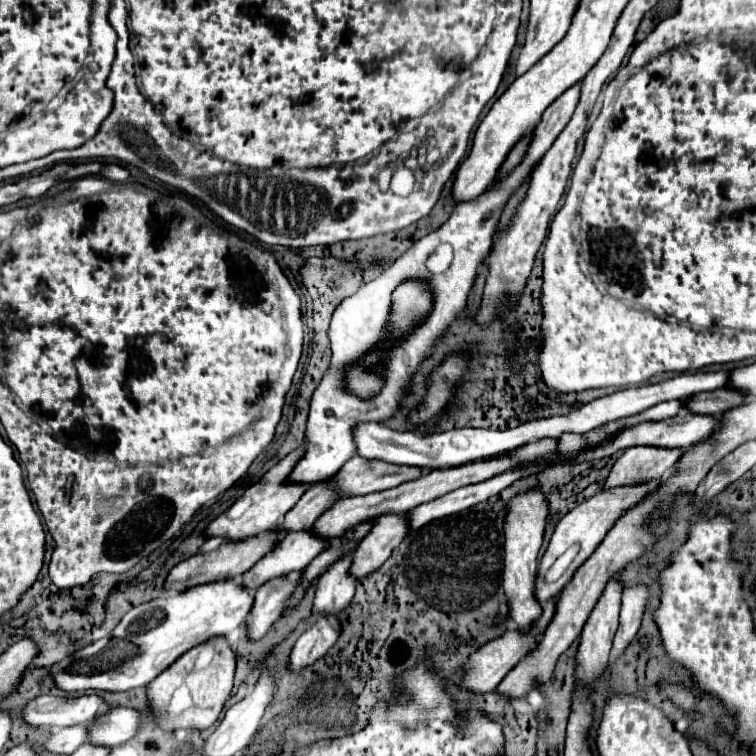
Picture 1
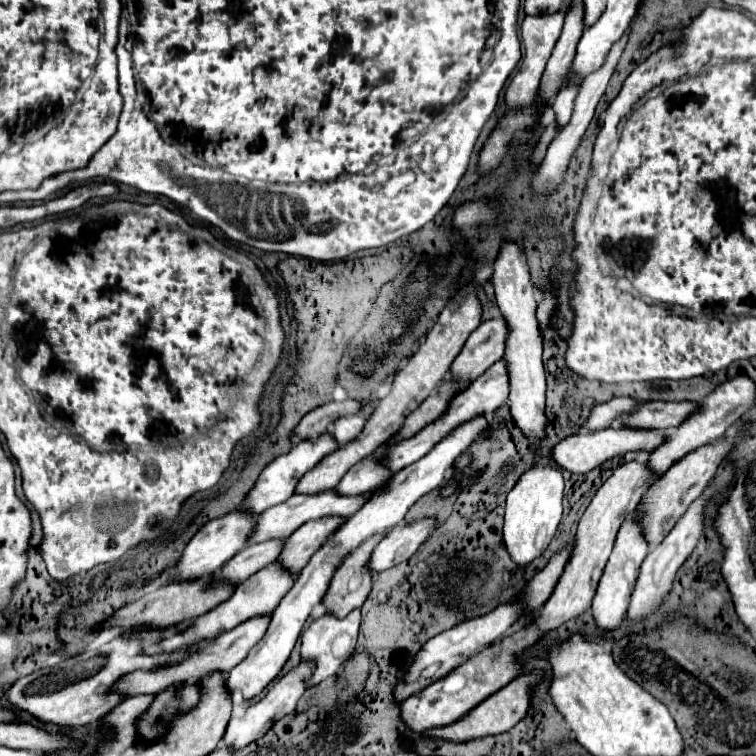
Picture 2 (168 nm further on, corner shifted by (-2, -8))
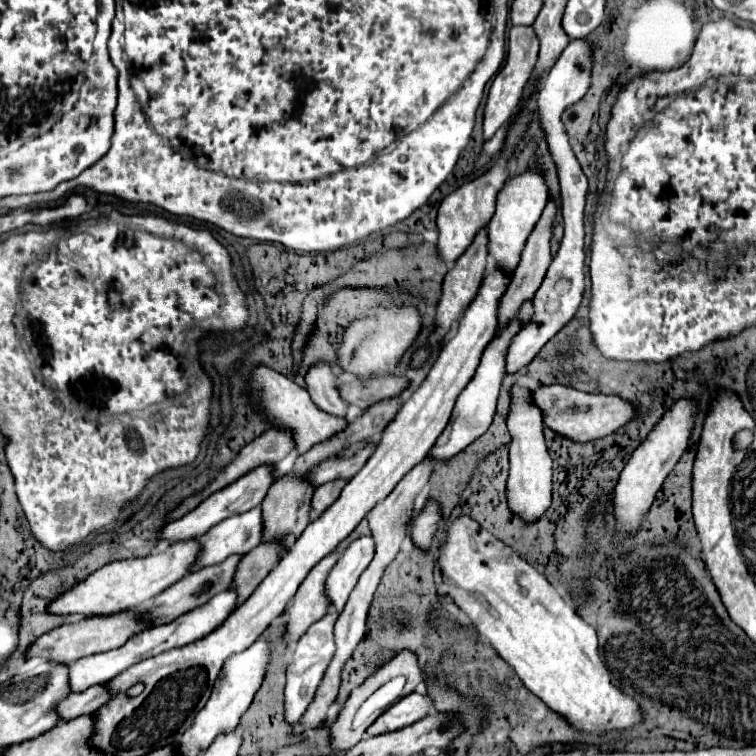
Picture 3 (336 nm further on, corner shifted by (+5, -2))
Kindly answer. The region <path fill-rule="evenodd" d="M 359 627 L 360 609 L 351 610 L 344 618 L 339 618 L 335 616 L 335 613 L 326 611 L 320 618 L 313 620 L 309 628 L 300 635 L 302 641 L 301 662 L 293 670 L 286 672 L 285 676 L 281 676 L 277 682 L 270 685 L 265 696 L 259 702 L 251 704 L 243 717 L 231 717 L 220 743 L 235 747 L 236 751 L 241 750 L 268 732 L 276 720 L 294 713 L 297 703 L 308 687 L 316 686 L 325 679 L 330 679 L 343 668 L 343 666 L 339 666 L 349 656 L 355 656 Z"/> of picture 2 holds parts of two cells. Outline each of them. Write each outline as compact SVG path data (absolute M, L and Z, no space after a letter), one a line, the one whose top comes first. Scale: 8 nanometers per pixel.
M360 609L351 610L344 618L335 616L335 613L326 611L320 618L313 620L313 623L307 628L302 635L300 635L301 644L301 656L302 659L310 659L316 663L315 671L312 672L311 679L307 680L307 686L313 687L325 679L330 679L331 676L336 675L342 667L341 664L349 658L349 656L355 656L356 642L358 641L358 630L360 627Z
M301 659L301 662L293 670L286 672L285 676L281 676L281 679L270 685L265 696L259 702L251 704L243 717L231 717L220 743L235 747L236 751L241 750L268 732L276 720L283 719L283 717L294 713L297 703L299 703L301 697L306 693L306 689L308 689L307 680L311 679L315 667L316 663L314 661Z

